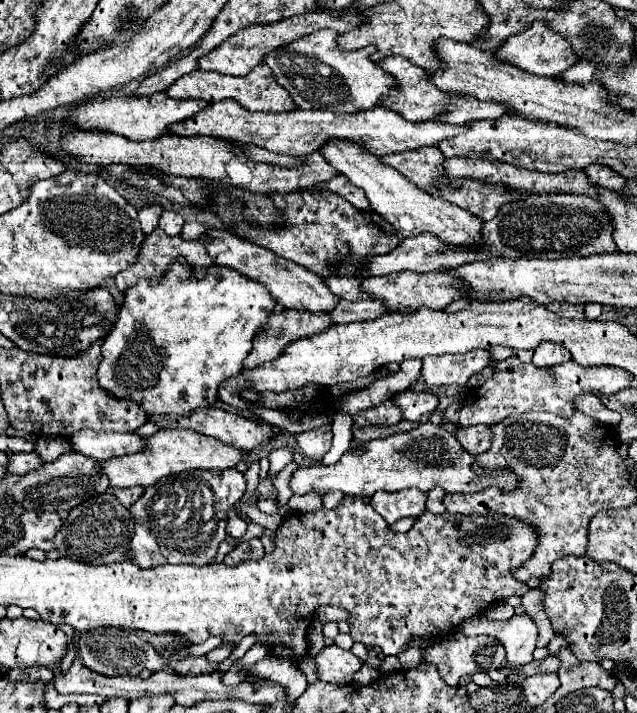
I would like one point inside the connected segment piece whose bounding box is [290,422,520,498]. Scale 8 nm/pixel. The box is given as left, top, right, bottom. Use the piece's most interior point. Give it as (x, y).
(428, 456)

